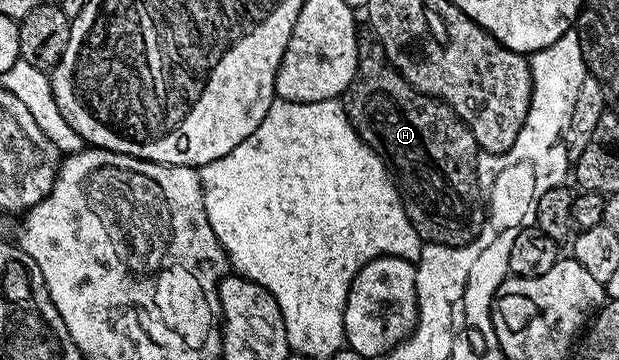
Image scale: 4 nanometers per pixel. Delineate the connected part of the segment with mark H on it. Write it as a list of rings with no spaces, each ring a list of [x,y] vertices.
[[[373,38],[359,39],[358,69],[340,99],[348,122],[357,130],[359,138],[385,160],[386,171],[398,187],[404,210],[423,242],[459,248],[476,239],[486,225],[488,208],[484,203],[484,188],[478,185],[480,149],[465,122],[444,101],[415,90],[393,68],[381,44]]]

